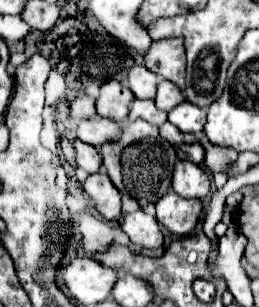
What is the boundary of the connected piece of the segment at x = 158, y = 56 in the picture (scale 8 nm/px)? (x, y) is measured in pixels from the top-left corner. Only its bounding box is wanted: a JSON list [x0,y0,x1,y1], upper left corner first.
[146,38,186,90]

